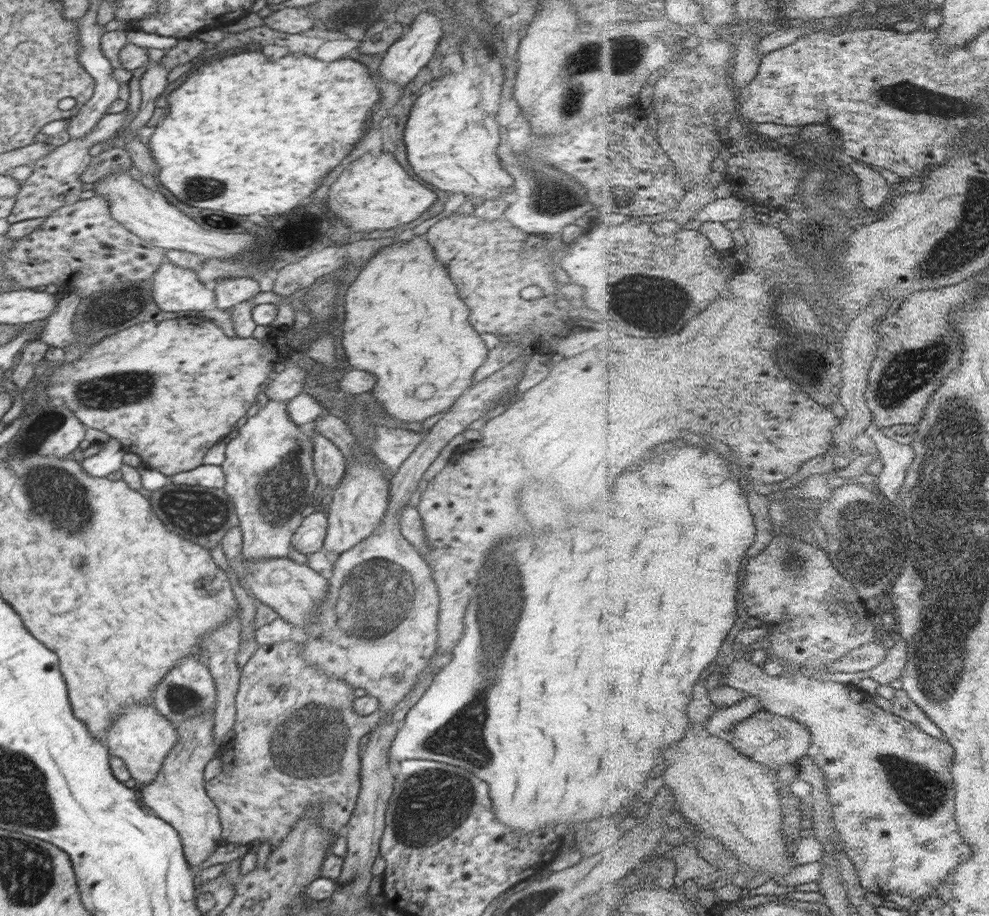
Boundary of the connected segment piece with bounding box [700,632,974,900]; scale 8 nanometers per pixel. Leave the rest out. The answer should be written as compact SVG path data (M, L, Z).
M732 632L728 637L728 640L724 641L724 646L720 651L720 656L710 664L710 666L702 672L700 680L710 676L712 678L712 684L729 685L733 688L744 690L747 693L751 693L757 696L768 711L772 711L776 715L787 716L788 718L798 719L802 724L805 724L813 734L813 745L810 749L809 755L817 761L818 766L826 773L829 782L829 793L832 804L834 805L834 814L836 819L837 828L839 829L840 836L842 836L847 851L852 857L852 860L858 867L860 873L860 880L864 889L867 892L872 892L881 896L888 896L892 892L898 892L900 894L908 895L914 900L929 898L938 892L938 888L966 860L972 858L972 846L966 842L966 838L962 836L962 830L956 822L956 782L950 782L954 780L954 774L952 774L952 766L954 766L954 756L956 756L956 750L950 740L944 742L931 734L928 734L920 725L914 724L911 720L896 714L893 710L888 711L884 708L877 706L871 695L866 691L863 691L860 686L838 684L838 682L817 680L810 677L809 674L796 674L792 670L787 673L770 676L766 674L762 669L759 659L755 658L757 652L752 652L752 644L748 644L750 636L742 636L740 632Z

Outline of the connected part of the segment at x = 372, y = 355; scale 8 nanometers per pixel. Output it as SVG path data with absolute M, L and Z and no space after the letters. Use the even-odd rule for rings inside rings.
M423 236L412 240L398 240L383 248L360 272L356 282L346 290L346 320L342 324L342 350L347 354L350 366L365 370L376 376L376 384L371 388L374 398L386 414L407 423L422 423L428 416L440 414L456 406L456 401L473 384L474 374L480 366L488 363L489 350L468 322L468 308L460 300L454 282L450 280L446 268L436 260L432 248ZM432 384L436 386L436 398L426 402L414 402L416 388Z

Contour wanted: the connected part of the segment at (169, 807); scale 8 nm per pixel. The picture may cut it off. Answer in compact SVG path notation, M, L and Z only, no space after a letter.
M203 712L200 716L189 718L176 725L179 734L179 744L170 751L170 754L164 759L161 769L156 778L145 785L141 792L141 800L151 808L156 816L159 816L164 822L167 822L178 832L186 860L190 867L198 870L198 866L208 860L212 853L222 843L222 827L219 819L219 810L215 802L207 795L205 790L204 767L209 760L216 758L220 754L222 745L215 744L213 739L214 712Z

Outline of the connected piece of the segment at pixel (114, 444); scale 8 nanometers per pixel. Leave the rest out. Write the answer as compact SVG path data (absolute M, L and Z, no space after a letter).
M114 439L103 444L101 451L92 457L85 458L82 469L92 477L107 477L120 470L124 465L122 456L126 450Z

